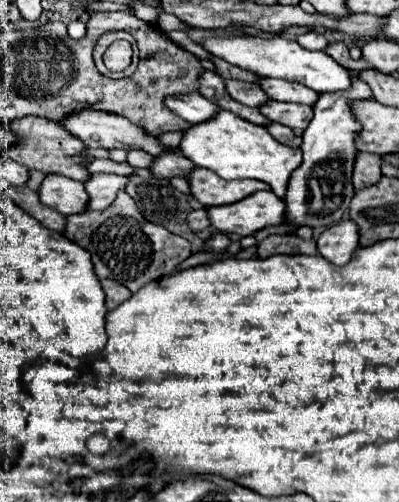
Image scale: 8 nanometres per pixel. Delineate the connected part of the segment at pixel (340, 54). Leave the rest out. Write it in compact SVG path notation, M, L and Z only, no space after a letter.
M345 41L329 43L329 45L325 47L325 53L327 53L329 57L333 57L335 61L339 61L339 65L343 65L343 67L349 71L359 72L364 69L375 69L370 63L363 64L360 60L353 61L353 59L349 57L349 47L347 47Z

